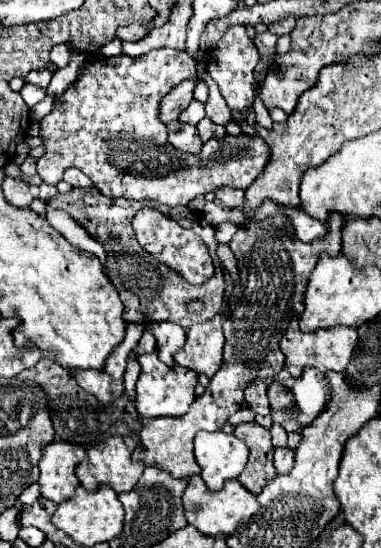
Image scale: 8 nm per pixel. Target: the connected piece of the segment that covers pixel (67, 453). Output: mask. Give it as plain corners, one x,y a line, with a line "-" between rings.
52,441
42,449
38,461
40,467
40,493
42,497
62,503
70,499
80,485
74,475
74,467
86,457
86,449
68,441

